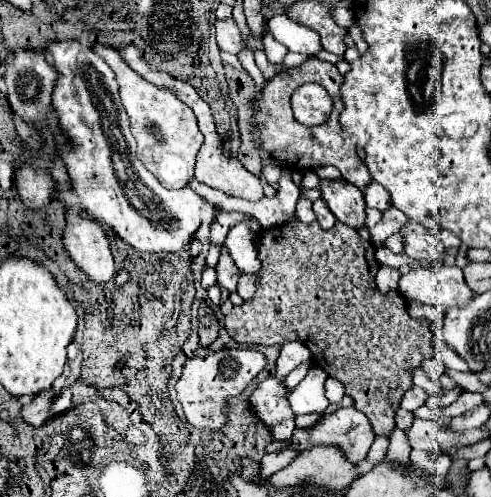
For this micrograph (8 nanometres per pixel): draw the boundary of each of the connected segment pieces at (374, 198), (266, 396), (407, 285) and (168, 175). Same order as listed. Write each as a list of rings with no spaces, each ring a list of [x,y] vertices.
[[[372,181],[366,189],[364,189],[364,197],[366,197],[366,205],[368,207],[374,207],[378,211],[386,211],[388,207],[392,207],[392,201],[390,201],[390,193],[378,185],[376,181]]]
[[[276,377],[262,381],[248,397],[248,405],[254,417],[266,423],[274,441],[288,441],[292,437],[294,413],[290,411],[288,391]]]
[[[434,267],[416,269],[400,279],[400,293],[406,299],[432,305],[436,309],[464,307],[472,301],[474,293],[468,289],[460,267]]]
[[[90,45],[90,49],[100,55],[116,75],[122,105],[130,119],[130,131],[138,143],[136,155],[144,167],[154,173],[154,177],[168,189],[182,189],[194,179],[194,161],[198,147],[202,145],[202,133],[198,131],[194,113],[172,93],[144,81],[134,73],[120,53],[106,45]]]

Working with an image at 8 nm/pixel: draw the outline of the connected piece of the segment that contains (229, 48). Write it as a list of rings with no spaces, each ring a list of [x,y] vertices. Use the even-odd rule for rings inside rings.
[[[234,19],[216,21],[214,27],[216,27],[216,43],[218,43],[220,51],[234,53],[234,55],[238,55],[240,51],[244,51],[246,45],[244,45],[244,41],[242,41],[240,29],[238,29],[238,25],[236,25]]]

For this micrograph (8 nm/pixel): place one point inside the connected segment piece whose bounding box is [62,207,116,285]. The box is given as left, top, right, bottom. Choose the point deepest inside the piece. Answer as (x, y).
(86, 244)

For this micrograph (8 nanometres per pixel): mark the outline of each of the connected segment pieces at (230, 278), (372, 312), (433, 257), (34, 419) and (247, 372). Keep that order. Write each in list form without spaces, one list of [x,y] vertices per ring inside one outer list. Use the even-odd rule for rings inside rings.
[[[224,245],[220,249],[220,259],[216,263],[216,273],[218,273],[218,283],[220,285],[224,285],[228,291],[236,291],[236,281],[240,277],[240,269],[236,265],[232,265],[232,257],[226,251]]]
[[[318,221],[306,225],[306,223],[294,223],[294,225],[278,225],[278,227],[272,227],[268,231],[264,231],[260,237],[258,237],[258,259],[262,263],[260,271],[258,271],[258,287],[256,287],[256,293],[252,297],[252,301],[248,303],[242,303],[240,307],[232,307],[232,313],[226,315],[224,319],[224,327],[228,331],[228,335],[240,343],[240,345],[248,345],[248,343],[254,343],[254,345],[284,345],[288,341],[300,341],[304,343],[310,353],[312,353],[312,361],[316,367],[320,367],[328,377],[332,379],[338,379],[344,387],[346,387],[346,395],[354,399],[354,407],[358,411],[362,411],[368,419],[370,419],[370,425],[372,425],[372,431],[374,435],[384,435],[384,437],[390,437],[396,423],[394,423],[394,413],[396,409],[400,407],[400,401],[402,401],[402,395],[412,387],[412,369],[416,369],[422,361],[434,357],[434,349],[432,349],[432,331],[430,331],[430,325],[426,319],[412,319],[406,311],[406,299],[398,293],[398,291],[390,291],[386,295],[380,295],[380,291],[376,289],[376,283],[374,283],[374,277],[380,269],[380,263],[378,259],[374,257],[374,245],[370,241],[364,241],[356,229],[352,227],[346,227],[344,223],[336,223],[332,229],[322,229]]]
[[[408,221],[402,229],[404,233],[404,253],[424,265],[442,265],[446,257],[446,247],[426,231],[420,223]]]
[[[42,391],[42,395],[36,395],[32,403],[22,405],[20,417],[30,427],[40,427],[50,417],[50,405],[52,405],[52,391]]]
[[[222,349],[208,357],[188,359],[180,381],[176,383],[178,399],[184,407],[188,423],[198,429],[214,429],[214,431],[224,427],[226,399],[238,397],[264,367],[266,367],[264,355],[252,349]]]

